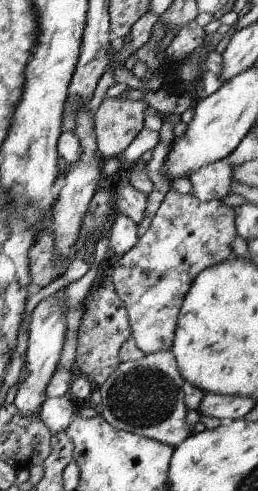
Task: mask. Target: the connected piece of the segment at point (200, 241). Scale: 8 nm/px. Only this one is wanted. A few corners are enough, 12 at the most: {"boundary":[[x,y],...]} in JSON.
{"boundary":[[170,188],[114,264],[145,356],[172,348],[205,268],[235,259],[236,209]]}

